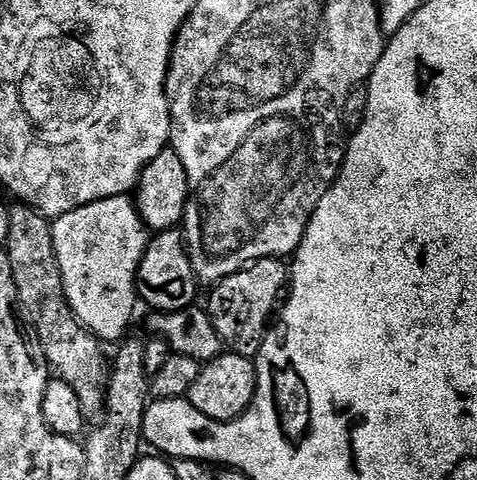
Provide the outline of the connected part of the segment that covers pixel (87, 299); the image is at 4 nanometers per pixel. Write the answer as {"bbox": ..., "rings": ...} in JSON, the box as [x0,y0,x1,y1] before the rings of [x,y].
{"bbox":[52,195,150,341],"rings":[[[119,195],[82,205],[54,220],[52,236],[64,292],[80,324],[101,341],[123,340],[138,304],[136,270],[150,238],[135,202],[128,195]]]}

